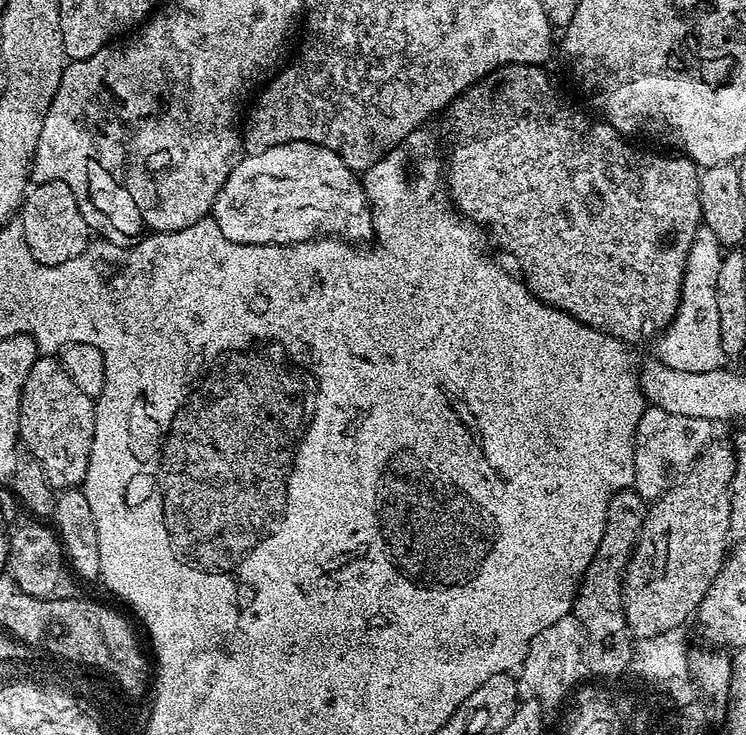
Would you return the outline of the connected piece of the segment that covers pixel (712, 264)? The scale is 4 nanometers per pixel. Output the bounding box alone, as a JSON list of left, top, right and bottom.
[658,227,725,370]

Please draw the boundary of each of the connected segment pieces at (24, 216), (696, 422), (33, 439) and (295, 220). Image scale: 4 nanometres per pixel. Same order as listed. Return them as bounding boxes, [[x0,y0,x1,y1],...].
[[18,180,90,266],[634,407,713,502],[19,354,96,490],[210,140,373,244]]

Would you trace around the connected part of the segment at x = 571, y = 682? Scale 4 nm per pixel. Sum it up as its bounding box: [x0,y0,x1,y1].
[518,615,585,706]

